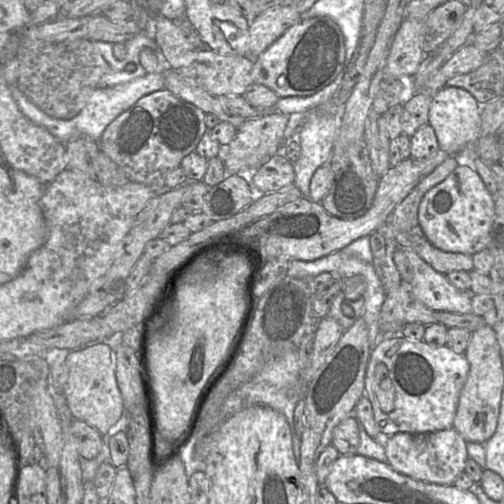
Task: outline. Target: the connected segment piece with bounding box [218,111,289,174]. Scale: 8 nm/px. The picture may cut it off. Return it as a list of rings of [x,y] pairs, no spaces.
[[[278,111],[262,117],[246,119],[236,130],[233,140],[228,145],[221,145],[218,158],[224,163],[227,174],[254,171],[254,168],[258,168],[268,157],[276,153],[284,142],[288,119],[289,115]]]

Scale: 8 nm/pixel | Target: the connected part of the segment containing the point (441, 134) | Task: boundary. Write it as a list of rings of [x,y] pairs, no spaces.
[[[445,86],[431,96],[428,125],[433,129],[440,150],[456,155],[479,136],[481,106],[466,90]]]

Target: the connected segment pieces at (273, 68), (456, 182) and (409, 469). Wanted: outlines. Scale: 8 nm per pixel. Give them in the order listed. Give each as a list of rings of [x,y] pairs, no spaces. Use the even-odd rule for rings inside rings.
[[[301,18],[254,58],[252,78],[254,83],[268,87],[279,98],[311,96],[335,80],[342,69],[344,59],[343,34],[331,18]]]
[[[458,165],[443,182],[431,188],[423,196],[418,208],[420,227],[434,247],[468,256],[487,249],[494,217],[493,195],[479,174],[464,165]]]
[[[450,428],[418,434],[397,433],[389,436],[384,449],[387,463],[395,471],[427,483],[453,485],[468,459],[466,443],[455,429]]]

